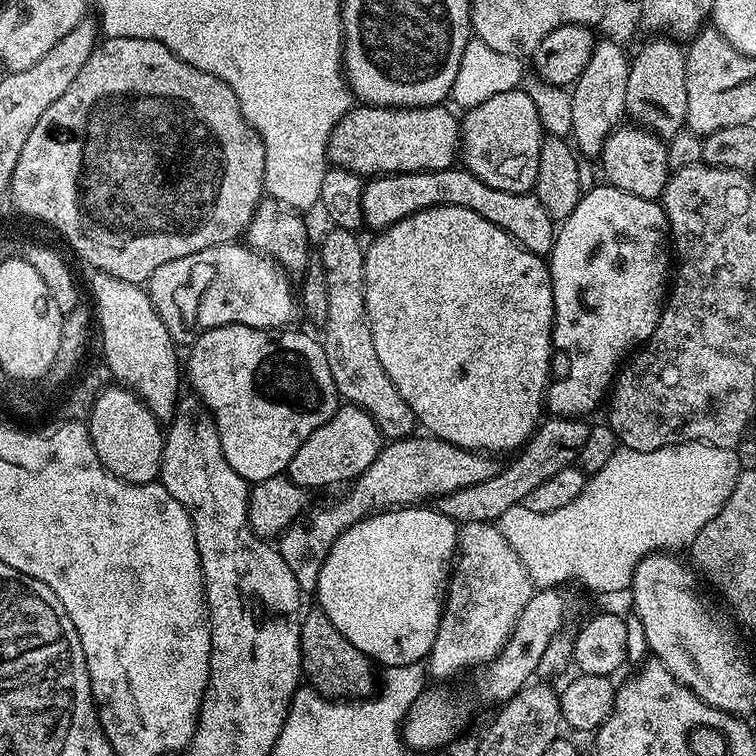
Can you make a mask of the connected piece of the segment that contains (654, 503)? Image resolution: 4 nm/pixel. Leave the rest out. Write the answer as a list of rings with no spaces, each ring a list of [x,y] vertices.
[[[681,442],[667,444],[665,448],[650,450],[649,452],[620,446],[617,447],[614,458],[610,458],[610,462],[606,462],[606,466],[602,466],[602,470],[594,473],[581,493],[568,505],[562,506],[561,509],[554,510],[552,513],[535,513],[528,510],[523,503],[515,504],[510,506],[510,510],[506,510],[506,514],[500,516],[498,527],[502,538],[506,538],[506,542],[510,542],[510,548],[514,550],[514,554],[518,554],[518,558],[522,558],[522,566],[526,566],[533,585],[537,589],[564,586],[560,584],[566,583],[573,576],[578,583],[585,584],[588,588],[597,588],[600,592],[620,592],[623,588],[625,591],[631,589],[632,571],[648,556],[651,556],[653,552],[680,550],[676,548],[687,549],[691,545],[693,538],[702,530],[702,526],[706,526],[706,522],[710,522],[710,518],[714,518],[718,514],[718,510],[722,510],[722,506],[726,506],[726,498],[730,498],[730,494],[736,485],[736,479],[740,477],[741,471],[739,458],[733,449],[719,448],[713,444]]]

